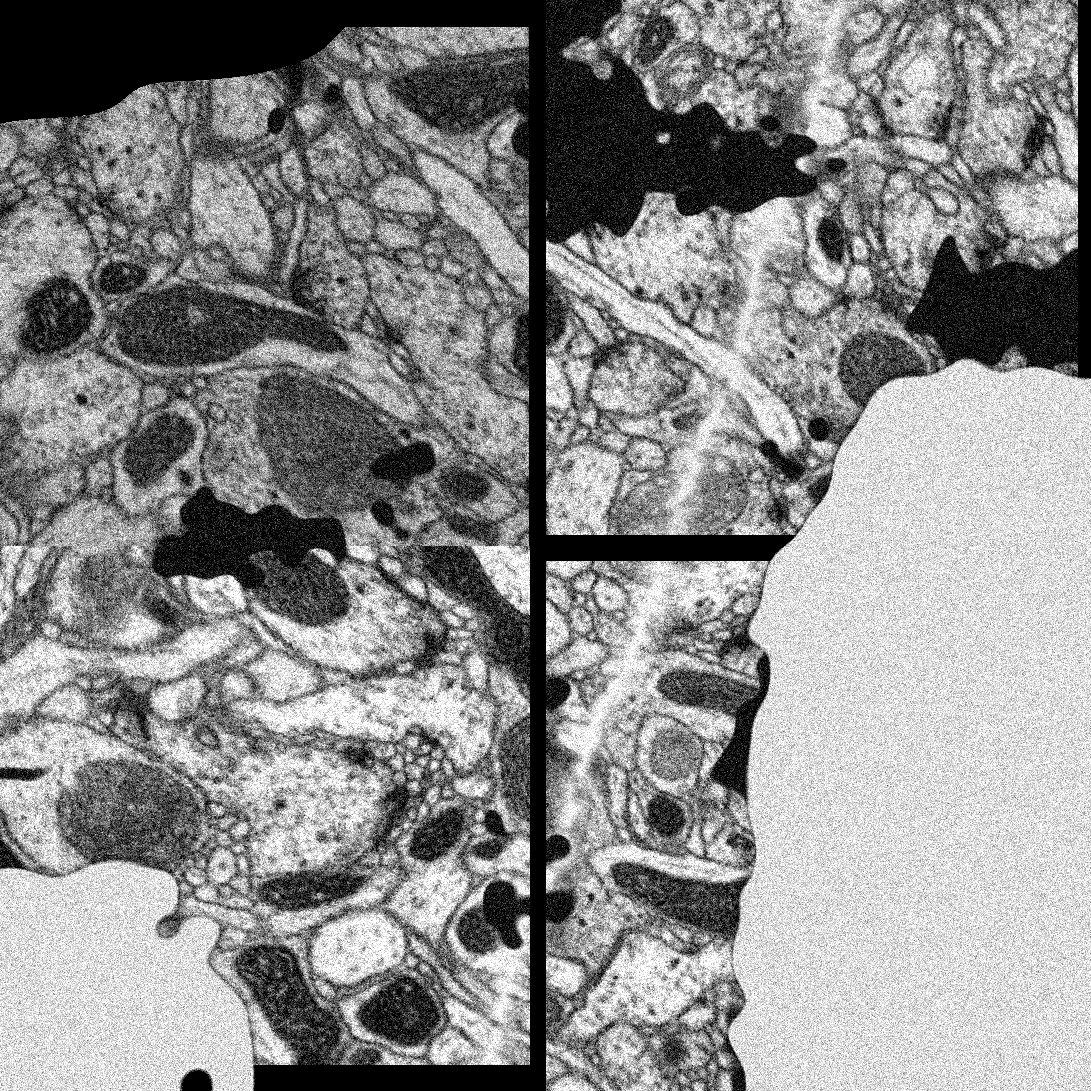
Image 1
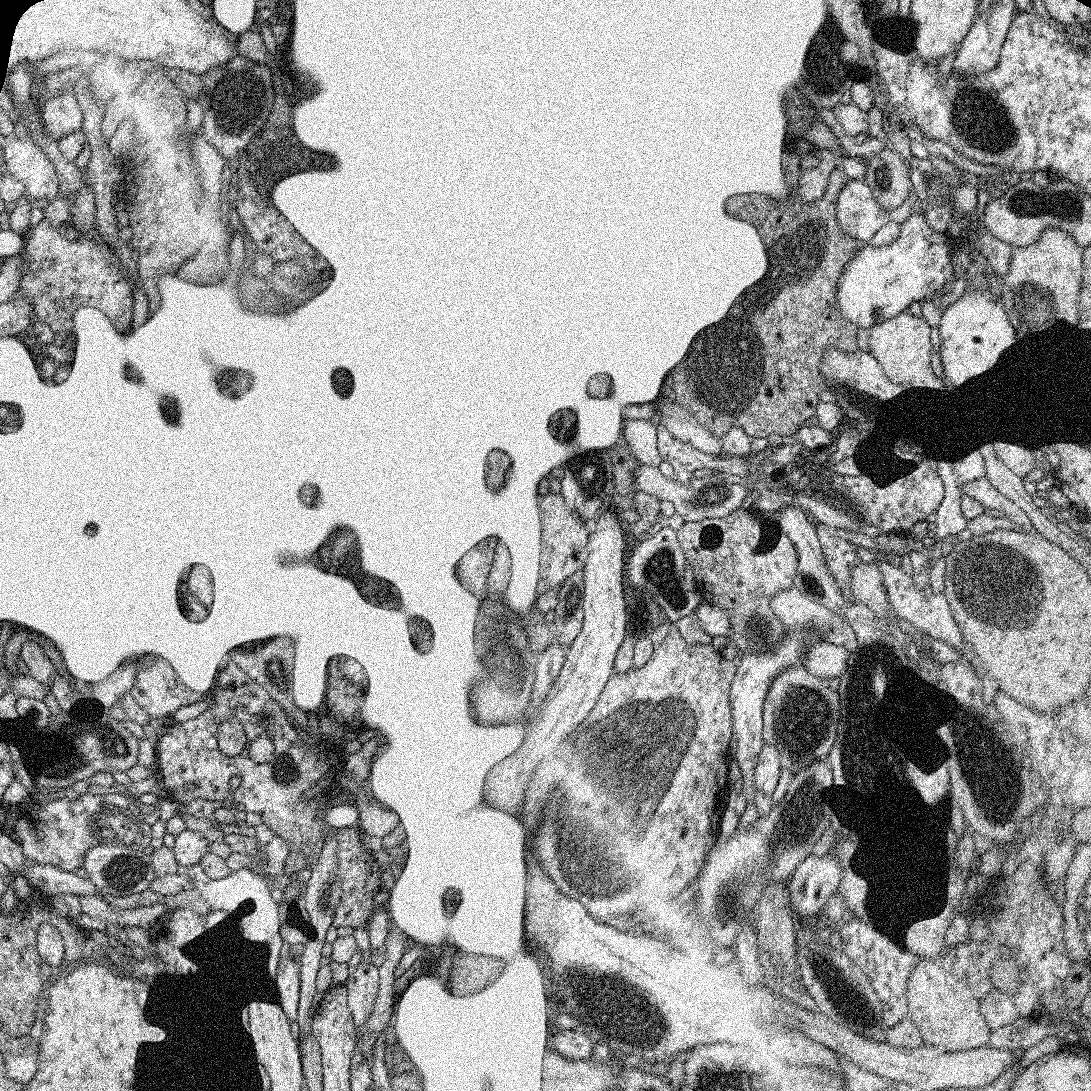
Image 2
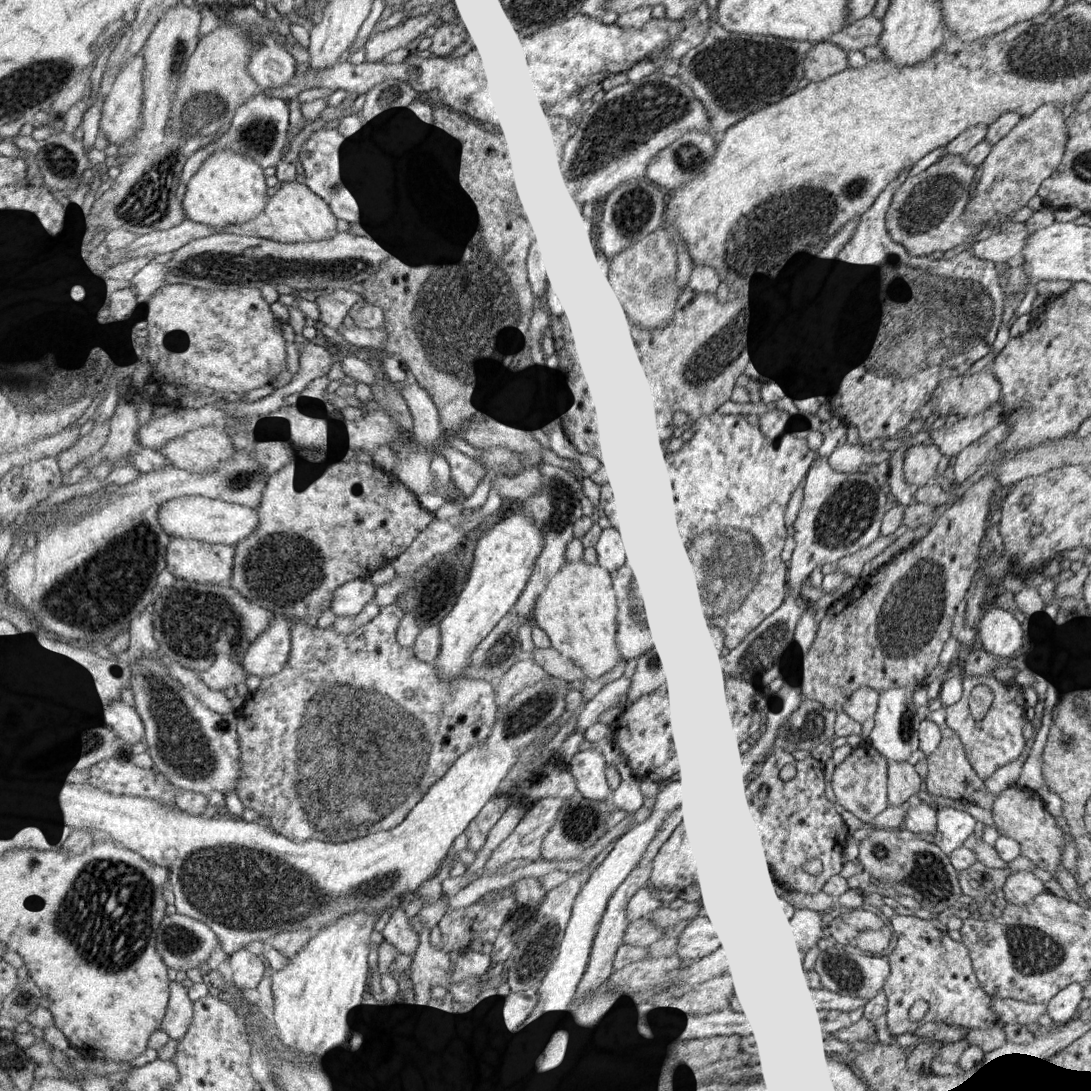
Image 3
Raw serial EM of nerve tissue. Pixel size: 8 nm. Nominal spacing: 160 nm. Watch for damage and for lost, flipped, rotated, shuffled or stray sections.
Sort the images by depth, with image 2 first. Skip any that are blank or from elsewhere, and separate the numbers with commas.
2, 3, 1

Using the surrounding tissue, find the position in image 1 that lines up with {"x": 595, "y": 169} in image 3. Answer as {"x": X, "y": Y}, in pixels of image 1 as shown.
{"x": 654, "y": 872}

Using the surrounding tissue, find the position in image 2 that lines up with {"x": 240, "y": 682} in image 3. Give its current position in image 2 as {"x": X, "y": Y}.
{"x": 736, "y": 757}

